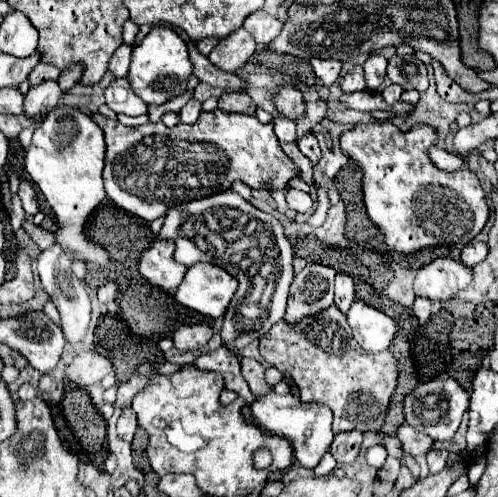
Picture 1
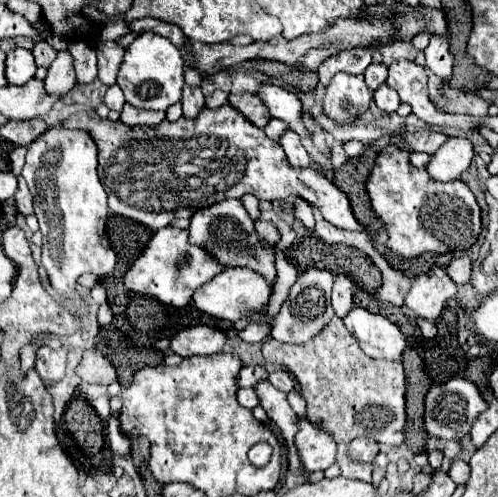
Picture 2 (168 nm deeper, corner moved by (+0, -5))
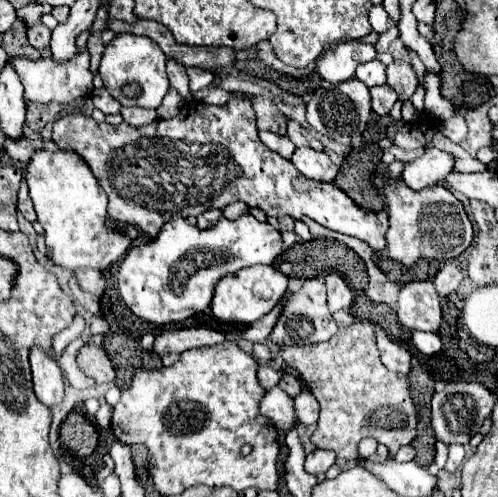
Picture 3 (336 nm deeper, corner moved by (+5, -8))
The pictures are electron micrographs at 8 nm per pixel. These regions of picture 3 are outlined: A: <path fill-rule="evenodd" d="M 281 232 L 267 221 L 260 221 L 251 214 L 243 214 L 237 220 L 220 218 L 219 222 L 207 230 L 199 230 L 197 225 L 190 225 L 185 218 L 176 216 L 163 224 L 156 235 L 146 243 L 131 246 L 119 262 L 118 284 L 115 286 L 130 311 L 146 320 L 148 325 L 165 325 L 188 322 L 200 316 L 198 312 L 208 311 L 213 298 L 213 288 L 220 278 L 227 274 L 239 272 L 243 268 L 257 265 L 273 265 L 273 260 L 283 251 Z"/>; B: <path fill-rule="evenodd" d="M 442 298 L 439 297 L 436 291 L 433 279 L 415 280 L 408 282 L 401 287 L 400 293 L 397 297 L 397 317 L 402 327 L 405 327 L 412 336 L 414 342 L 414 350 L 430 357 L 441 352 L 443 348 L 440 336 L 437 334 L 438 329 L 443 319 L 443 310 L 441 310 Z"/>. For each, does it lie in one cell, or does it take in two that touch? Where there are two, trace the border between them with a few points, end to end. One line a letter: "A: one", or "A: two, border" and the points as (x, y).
A: one
B: two, border (409, 332), (411, 330), (423, 330), (436, 333)

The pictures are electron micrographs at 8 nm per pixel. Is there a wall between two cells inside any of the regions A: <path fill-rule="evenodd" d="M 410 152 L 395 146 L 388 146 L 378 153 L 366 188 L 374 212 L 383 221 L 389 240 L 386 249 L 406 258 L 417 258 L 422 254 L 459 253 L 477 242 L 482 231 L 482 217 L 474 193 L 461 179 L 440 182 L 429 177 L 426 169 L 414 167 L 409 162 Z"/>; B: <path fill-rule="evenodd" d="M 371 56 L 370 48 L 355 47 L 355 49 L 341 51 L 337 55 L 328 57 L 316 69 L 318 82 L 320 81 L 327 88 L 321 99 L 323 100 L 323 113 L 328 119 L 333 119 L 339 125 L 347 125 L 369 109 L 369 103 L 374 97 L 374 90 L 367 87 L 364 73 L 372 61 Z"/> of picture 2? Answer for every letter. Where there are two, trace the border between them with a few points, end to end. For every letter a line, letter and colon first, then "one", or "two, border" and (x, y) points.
A: one
B: two, border (363, 75), (339, 71), (325, 85)

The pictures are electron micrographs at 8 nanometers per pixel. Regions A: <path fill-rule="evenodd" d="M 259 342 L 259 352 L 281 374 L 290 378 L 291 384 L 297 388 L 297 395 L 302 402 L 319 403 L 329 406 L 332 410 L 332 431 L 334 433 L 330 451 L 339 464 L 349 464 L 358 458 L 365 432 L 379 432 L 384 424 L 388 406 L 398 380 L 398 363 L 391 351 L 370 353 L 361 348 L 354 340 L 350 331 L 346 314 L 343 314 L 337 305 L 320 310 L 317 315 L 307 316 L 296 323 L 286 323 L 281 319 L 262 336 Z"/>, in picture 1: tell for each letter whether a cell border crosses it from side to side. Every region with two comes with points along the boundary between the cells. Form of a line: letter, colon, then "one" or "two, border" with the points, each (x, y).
A: two, border (334, 433), (348, 429), (357, 429), (363, 433)

